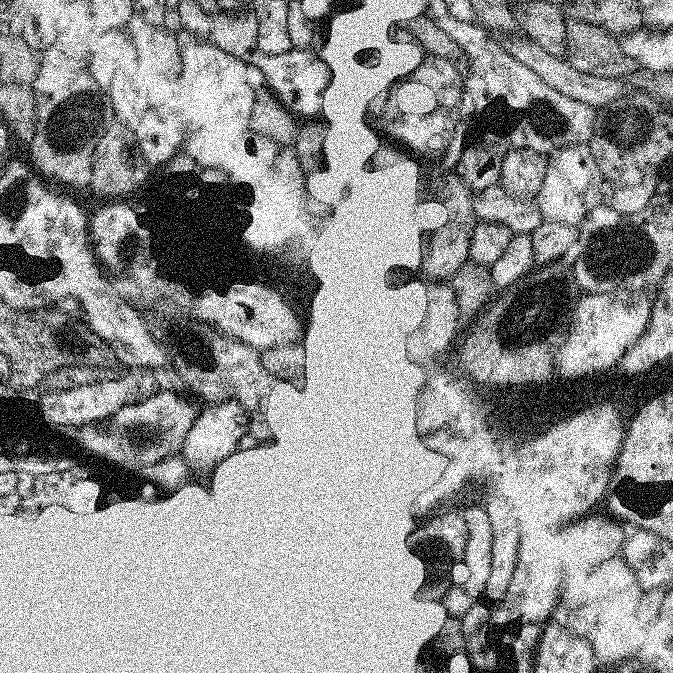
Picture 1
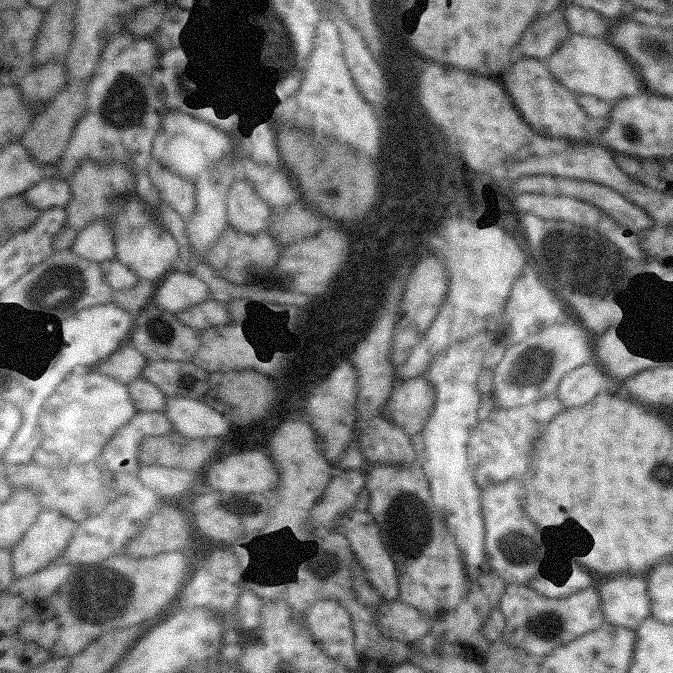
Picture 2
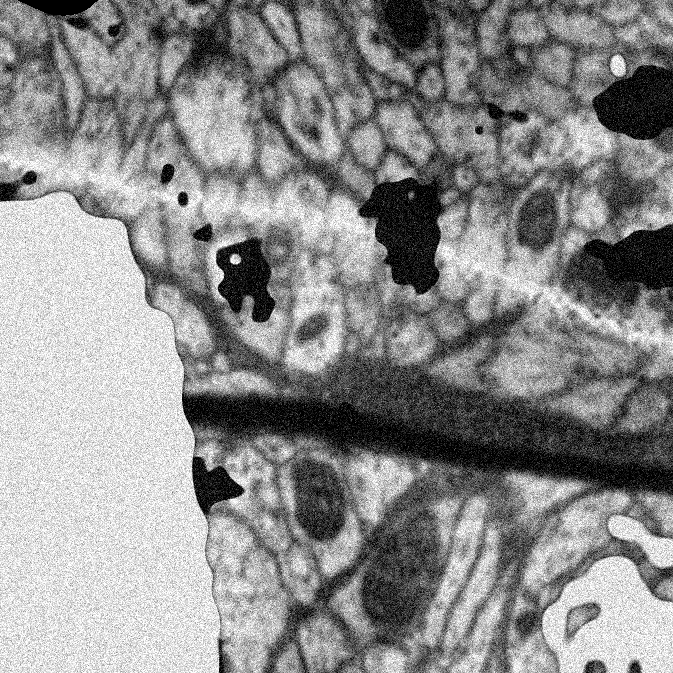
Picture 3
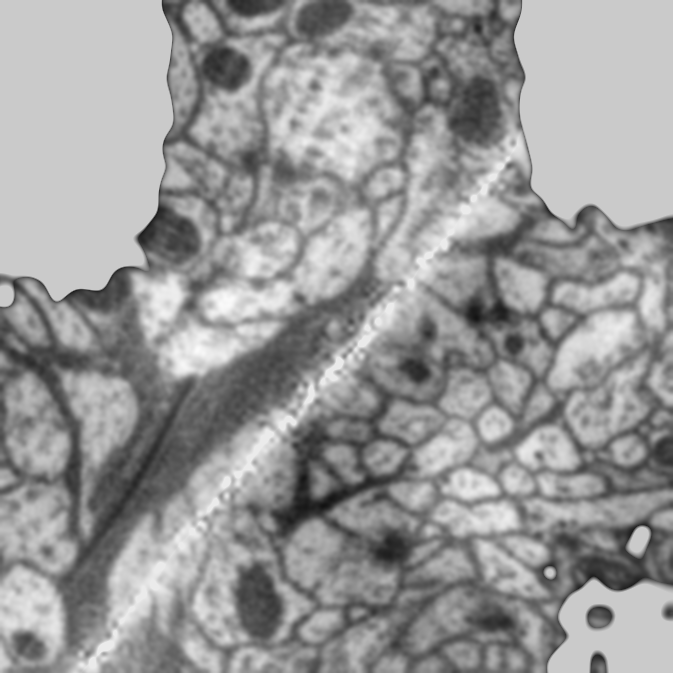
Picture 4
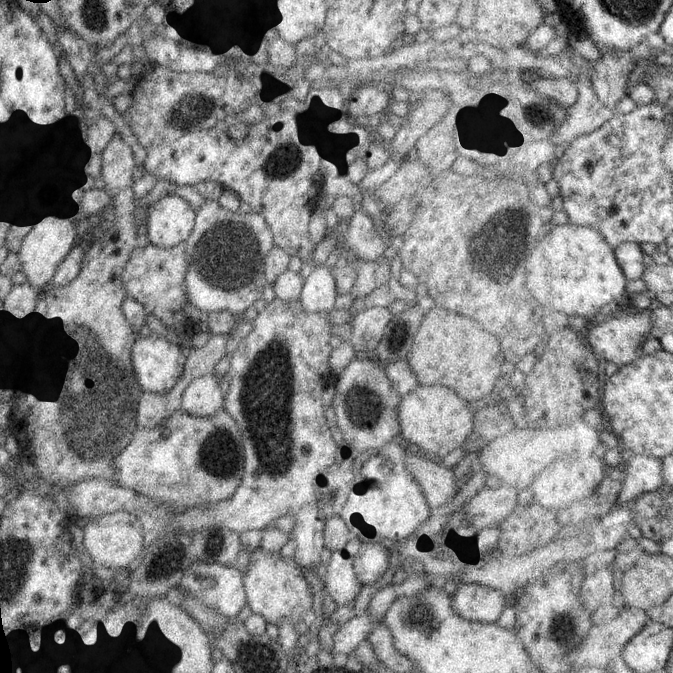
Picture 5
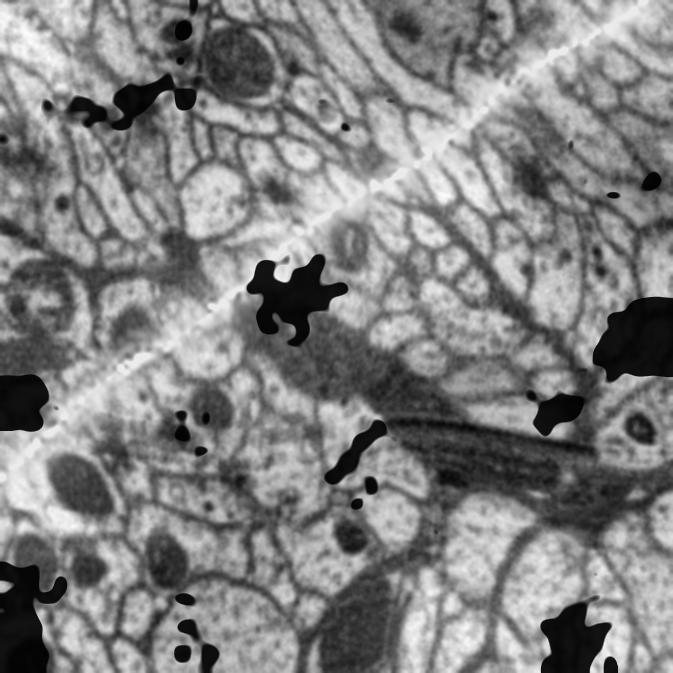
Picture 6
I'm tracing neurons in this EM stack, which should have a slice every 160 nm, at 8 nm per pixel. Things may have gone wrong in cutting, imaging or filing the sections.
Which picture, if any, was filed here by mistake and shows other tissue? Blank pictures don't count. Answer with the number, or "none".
5

